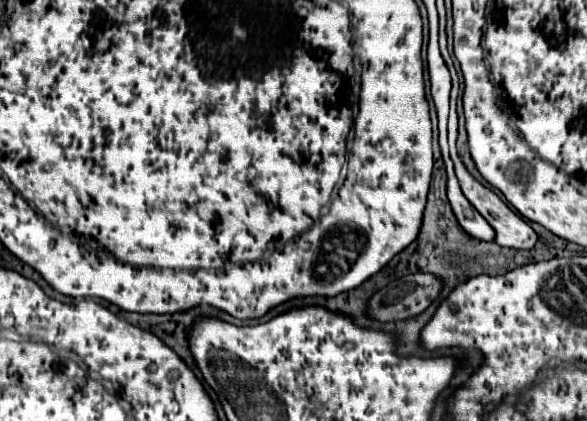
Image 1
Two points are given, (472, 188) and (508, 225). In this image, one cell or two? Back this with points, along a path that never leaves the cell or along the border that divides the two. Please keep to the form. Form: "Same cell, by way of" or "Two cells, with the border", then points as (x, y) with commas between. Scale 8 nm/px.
Same cell, by way of (496, 203)

